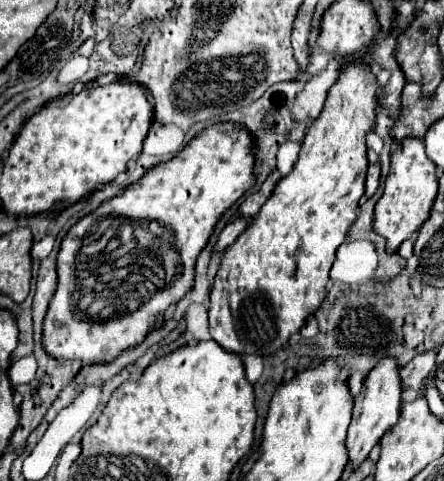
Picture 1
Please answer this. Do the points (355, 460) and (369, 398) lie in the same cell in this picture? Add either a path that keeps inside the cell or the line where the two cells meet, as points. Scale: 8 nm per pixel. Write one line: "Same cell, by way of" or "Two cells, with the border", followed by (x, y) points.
Same cell, by way of (357, 443)

